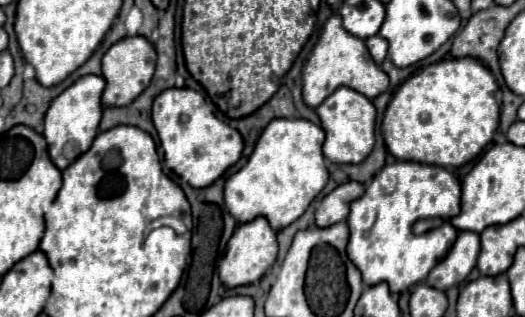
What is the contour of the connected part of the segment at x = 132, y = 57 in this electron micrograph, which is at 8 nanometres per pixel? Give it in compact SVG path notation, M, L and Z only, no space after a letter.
M136 35L114 43L102 57L102 77L106 81L102 105L104 107L130 105L150 85L150 79L154 75L154 65L156 65L156 51L144 37Z

